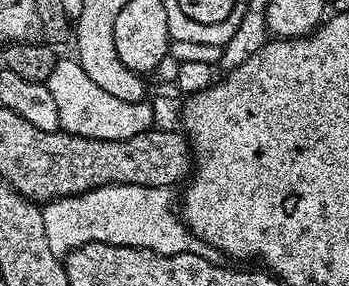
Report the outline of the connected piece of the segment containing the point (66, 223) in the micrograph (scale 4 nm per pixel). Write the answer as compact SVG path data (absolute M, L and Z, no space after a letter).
M112 183L109 187L100 187L82 195L53 199L41 207L47 245L51 245L51 253L58 257L64 257L88 243L106 243L120 247L138 247L160 255L190 251L212 263L218 262L218 251L189 232L188 225L175 210L173 193L168 187Z

